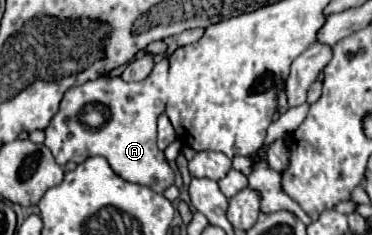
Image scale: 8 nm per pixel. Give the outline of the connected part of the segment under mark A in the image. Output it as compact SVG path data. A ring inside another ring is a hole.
M163 58L141 82L125 82L119 76L99 76L81 86L73 86L65 92L59 112L45 128L45 146L53 152L57 164L83 162L89 156L105 156L111 168L129 182L149 186L155 192L163 192L175 182L175 172L165 160L165 154L157 148L157 118L165 112L167 102L167 76L169 60ZM87 112L99 112L97 118L89 118Z

